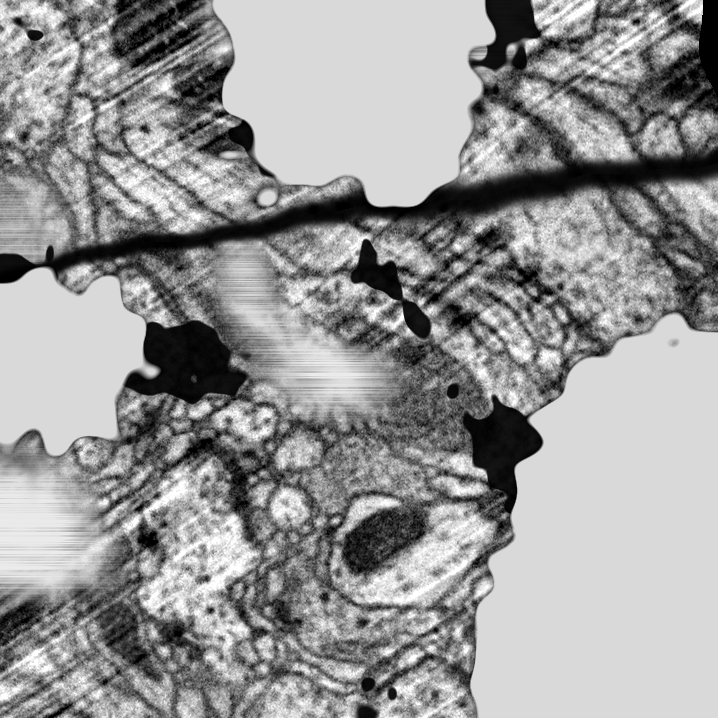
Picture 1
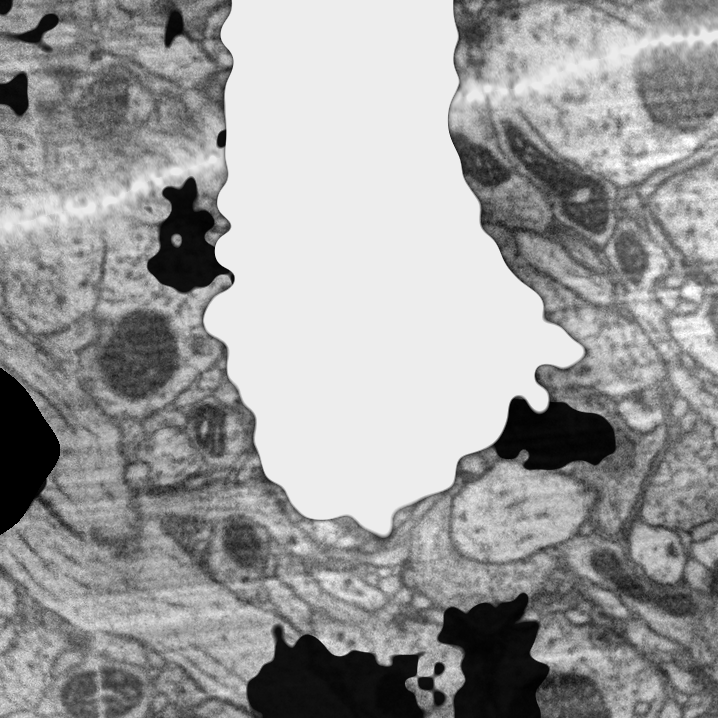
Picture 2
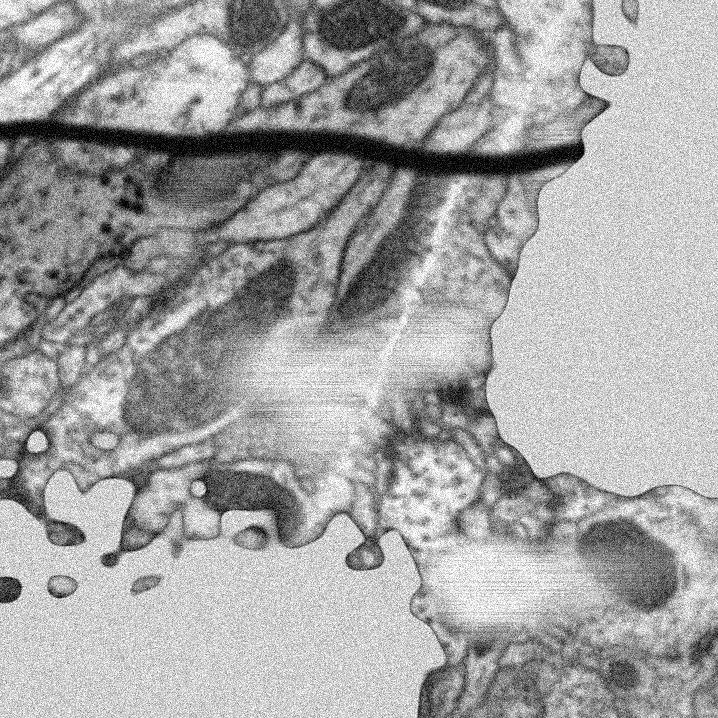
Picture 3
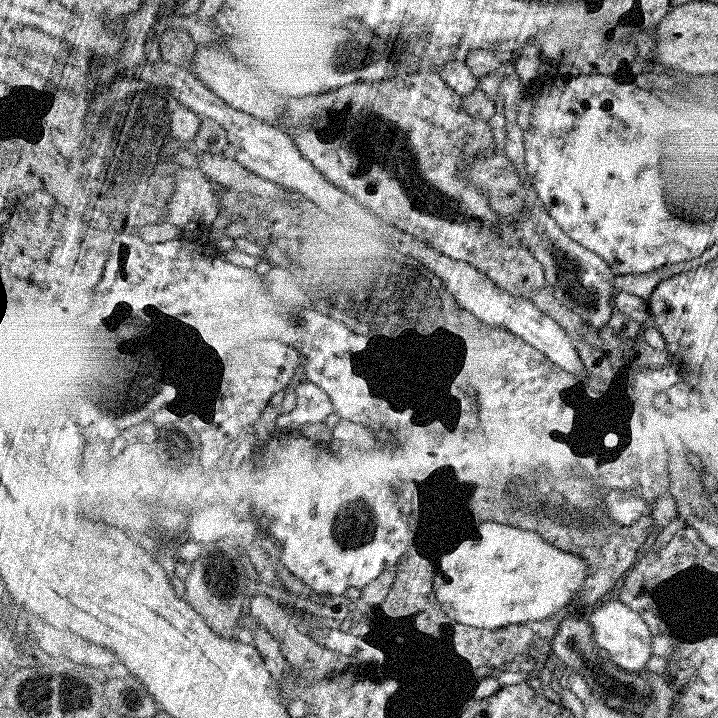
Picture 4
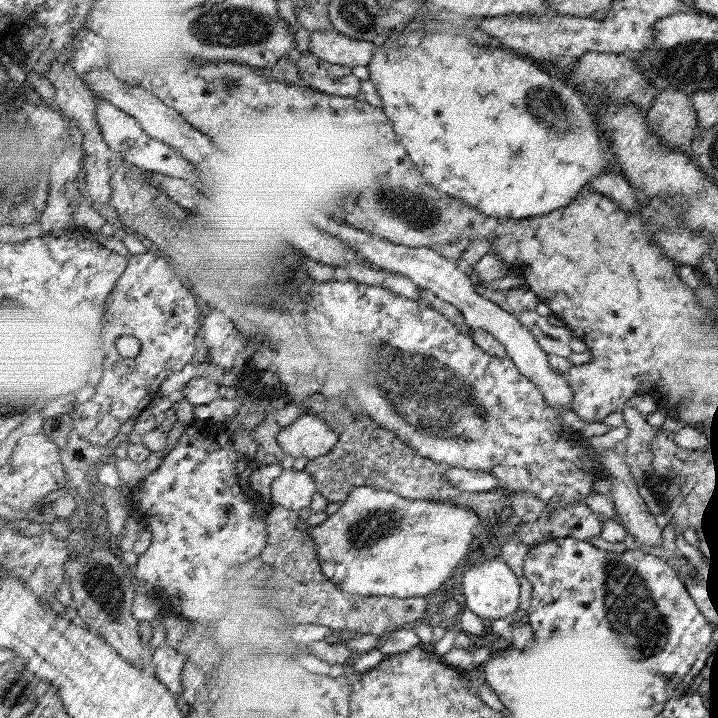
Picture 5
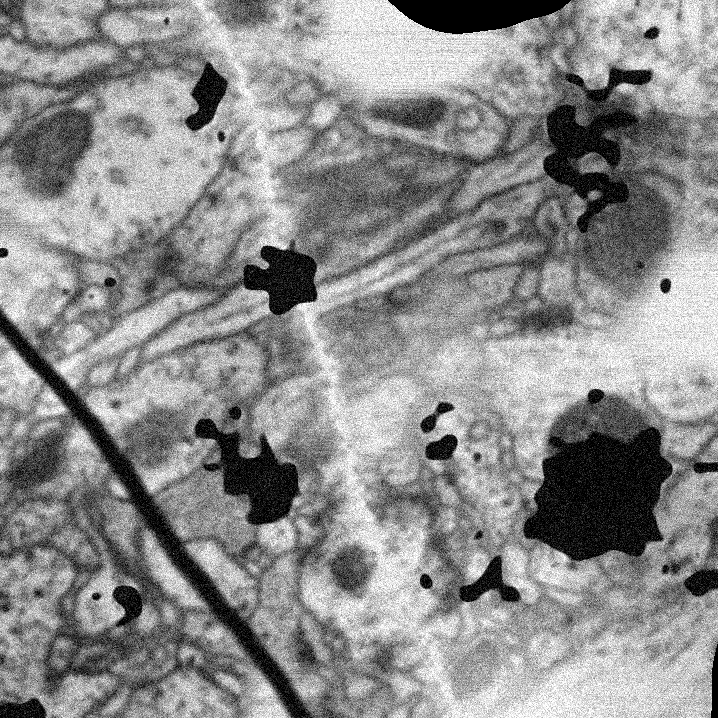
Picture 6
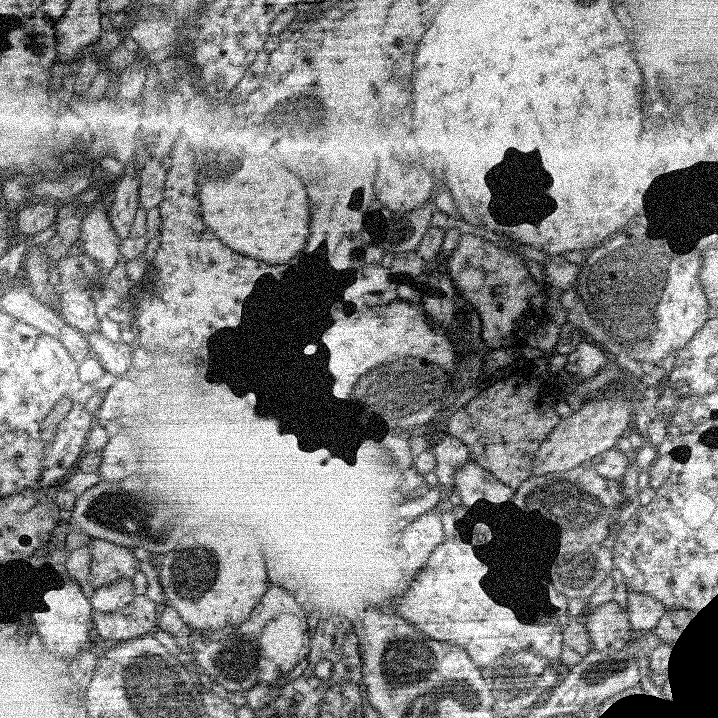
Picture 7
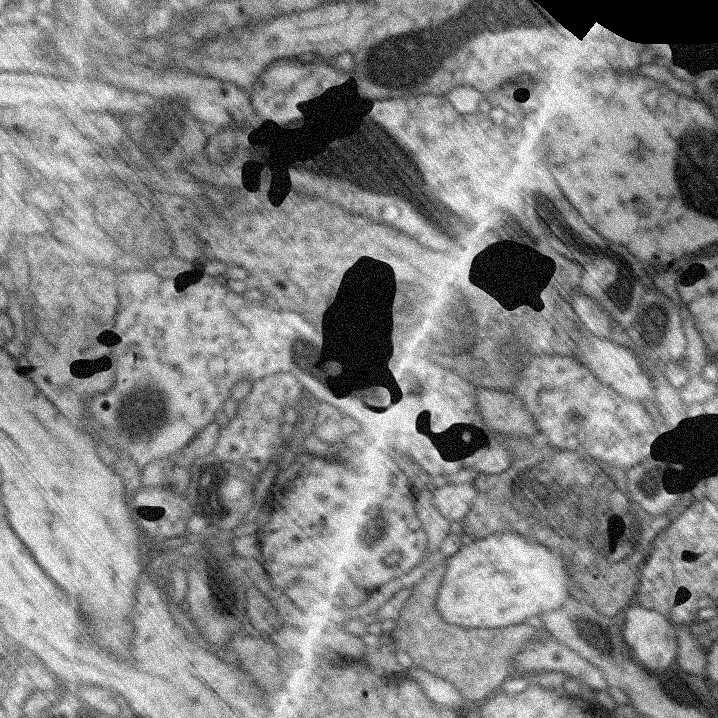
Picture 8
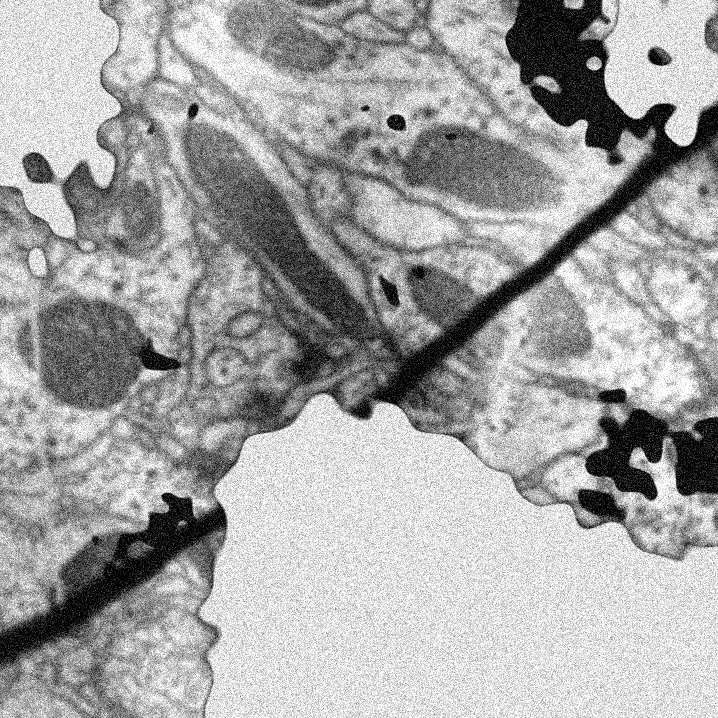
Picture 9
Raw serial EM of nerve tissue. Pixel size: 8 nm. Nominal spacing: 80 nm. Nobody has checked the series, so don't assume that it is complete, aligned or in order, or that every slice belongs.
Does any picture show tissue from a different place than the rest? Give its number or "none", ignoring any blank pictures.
7

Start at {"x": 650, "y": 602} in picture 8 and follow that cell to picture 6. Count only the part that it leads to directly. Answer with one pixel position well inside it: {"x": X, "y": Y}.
{"x": 46, "y": 522}

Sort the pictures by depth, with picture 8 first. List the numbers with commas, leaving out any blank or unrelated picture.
8, 2, 4, 6, 5, 1, 3, 9

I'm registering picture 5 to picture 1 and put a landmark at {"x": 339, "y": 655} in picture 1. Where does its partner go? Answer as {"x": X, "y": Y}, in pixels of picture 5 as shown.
{"x": 326, "y": 638}

